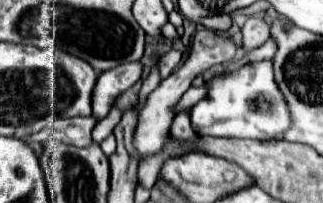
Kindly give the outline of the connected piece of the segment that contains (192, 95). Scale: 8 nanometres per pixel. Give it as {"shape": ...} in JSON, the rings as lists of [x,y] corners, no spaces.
{"shape":[[[200,86],[200,88],[188,88],[186,94],[180,98],[178,108],[174,108],[174,114],[186,110],[186,102],[198,102],[198,100],[202,100],[204,96],[206,96],[206,88],[204,88],[204,86]]]}

